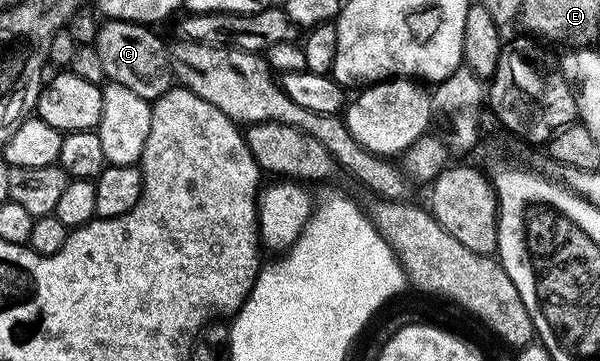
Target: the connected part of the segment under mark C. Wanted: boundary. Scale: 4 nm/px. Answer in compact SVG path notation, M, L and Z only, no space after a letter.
M109 19L103 24L95 47L102 57L109 84L130 89L130 93L138 93L138 97L149 101L161 99L167 91L173 90L177 77L172 68L172 53L158 32L151 26L130 21Z

